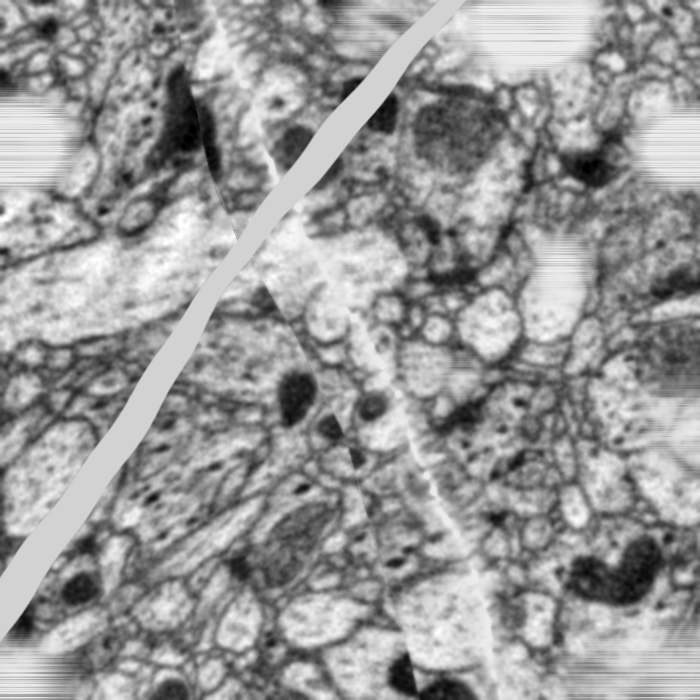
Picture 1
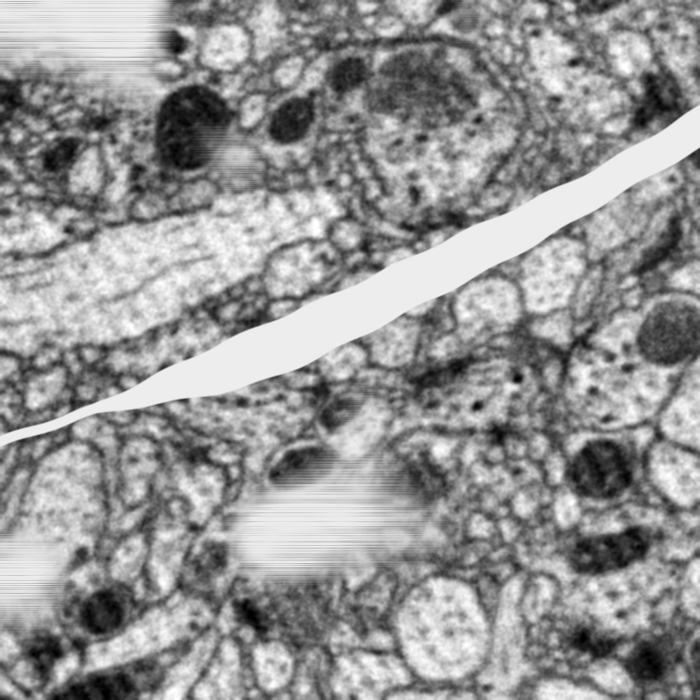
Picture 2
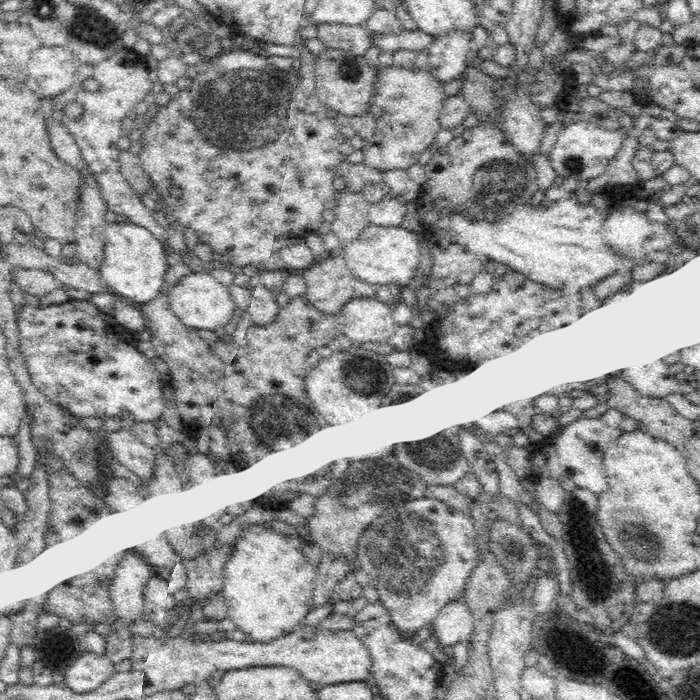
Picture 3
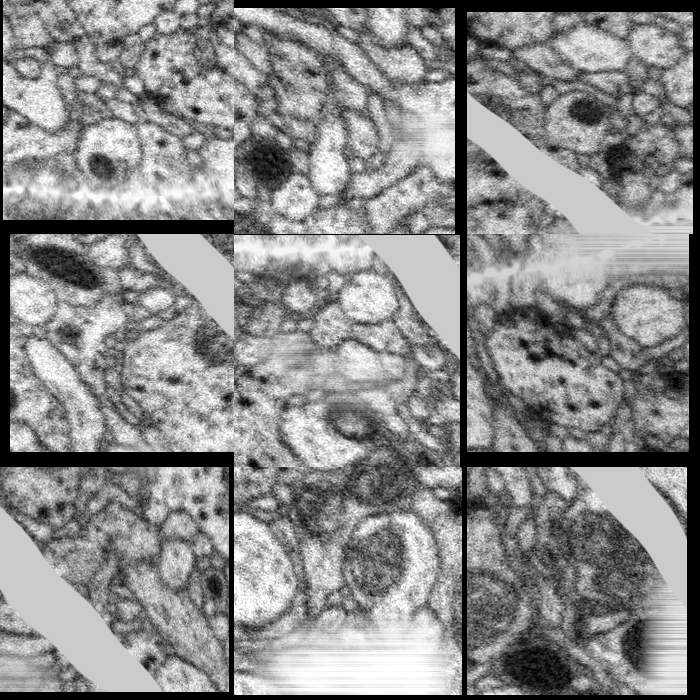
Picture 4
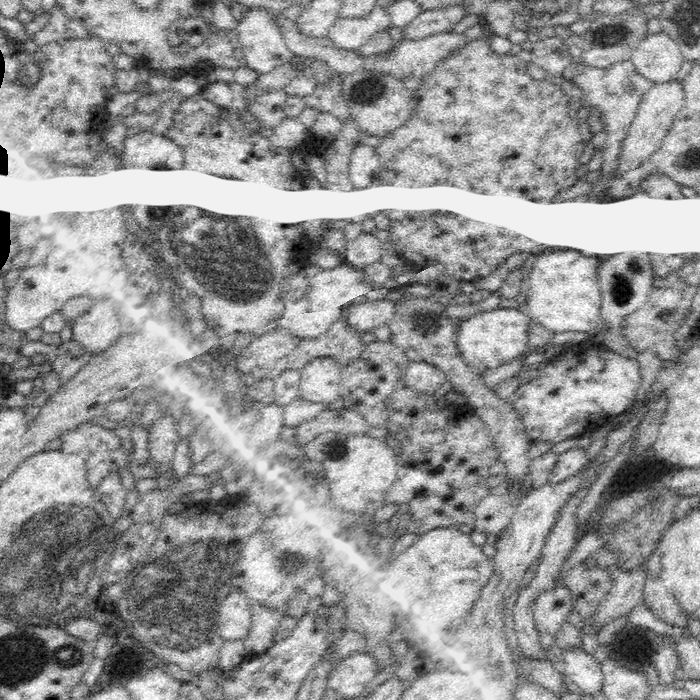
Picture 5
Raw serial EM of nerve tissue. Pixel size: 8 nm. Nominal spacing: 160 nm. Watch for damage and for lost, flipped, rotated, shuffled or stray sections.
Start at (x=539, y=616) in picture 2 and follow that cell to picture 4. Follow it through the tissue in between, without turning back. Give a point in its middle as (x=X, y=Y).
(x=363, y=138)

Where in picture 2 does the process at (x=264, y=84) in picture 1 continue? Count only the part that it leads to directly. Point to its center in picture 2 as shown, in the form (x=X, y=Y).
(x=286, y=72)

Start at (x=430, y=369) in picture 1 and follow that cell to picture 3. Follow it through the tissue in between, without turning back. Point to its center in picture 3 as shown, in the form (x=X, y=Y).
(x=331, y=286)

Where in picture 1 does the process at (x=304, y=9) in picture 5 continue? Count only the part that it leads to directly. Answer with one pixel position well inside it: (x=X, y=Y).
(x=215, y=54)

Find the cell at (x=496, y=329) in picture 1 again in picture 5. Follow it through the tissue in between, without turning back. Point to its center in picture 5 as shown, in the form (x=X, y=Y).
(x=498, y=337)

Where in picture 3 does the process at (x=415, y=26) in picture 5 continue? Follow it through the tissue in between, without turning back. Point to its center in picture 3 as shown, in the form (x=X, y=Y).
(x=355, y=40)

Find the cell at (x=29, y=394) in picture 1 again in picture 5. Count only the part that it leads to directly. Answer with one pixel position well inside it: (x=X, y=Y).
(x=97, y=329)

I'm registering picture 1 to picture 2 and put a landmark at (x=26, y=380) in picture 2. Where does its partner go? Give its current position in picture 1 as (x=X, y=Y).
(x=11, y=367)

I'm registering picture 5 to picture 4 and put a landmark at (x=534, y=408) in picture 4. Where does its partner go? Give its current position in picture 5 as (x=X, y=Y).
(x=605, y=427)

